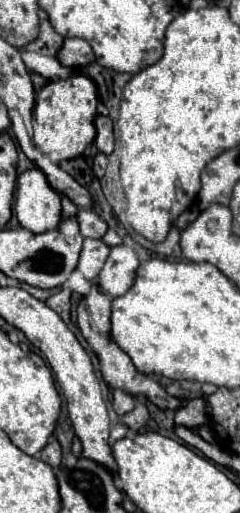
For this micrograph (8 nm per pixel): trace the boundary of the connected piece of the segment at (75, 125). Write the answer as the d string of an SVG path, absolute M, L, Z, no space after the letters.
M71 75L67 79L47 83L35 99L33 107L33 143L53 163L79 157L95 139L93 119L97 115L97 89L85 75Z

